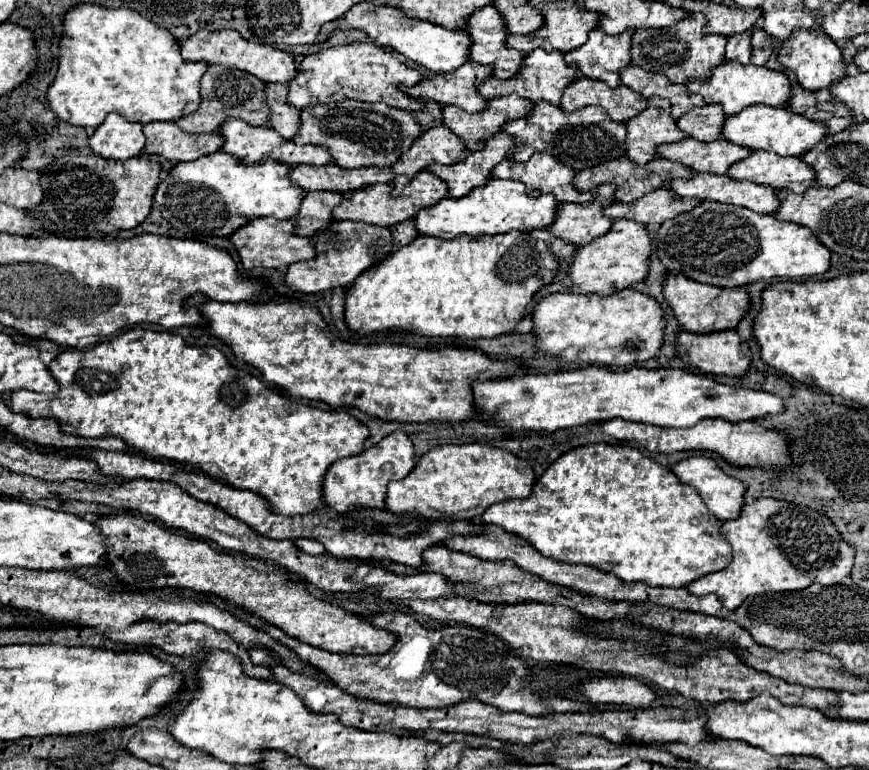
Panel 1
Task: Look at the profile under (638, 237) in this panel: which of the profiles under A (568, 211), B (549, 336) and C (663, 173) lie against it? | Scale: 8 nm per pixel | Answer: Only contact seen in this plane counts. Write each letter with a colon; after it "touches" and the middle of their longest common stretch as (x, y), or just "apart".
A: touches (596, 237)
B: touches (600, 293)
C: apart

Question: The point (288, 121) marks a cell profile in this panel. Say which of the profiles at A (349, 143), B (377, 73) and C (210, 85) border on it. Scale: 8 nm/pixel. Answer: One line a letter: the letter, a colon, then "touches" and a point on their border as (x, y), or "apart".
A: touches (298, 125)
B: touches (286, 99)
C: touches (266, 104)

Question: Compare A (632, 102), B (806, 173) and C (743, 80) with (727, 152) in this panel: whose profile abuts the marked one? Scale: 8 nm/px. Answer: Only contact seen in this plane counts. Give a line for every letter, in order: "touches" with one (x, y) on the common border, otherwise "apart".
A: apart
B: touches (737, 161)
C: apart

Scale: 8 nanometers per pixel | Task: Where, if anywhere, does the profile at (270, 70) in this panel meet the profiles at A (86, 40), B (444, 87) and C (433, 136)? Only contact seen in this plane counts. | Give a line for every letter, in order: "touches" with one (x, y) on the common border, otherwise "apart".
A: touches (189, 60)
B: apart
C: apart

